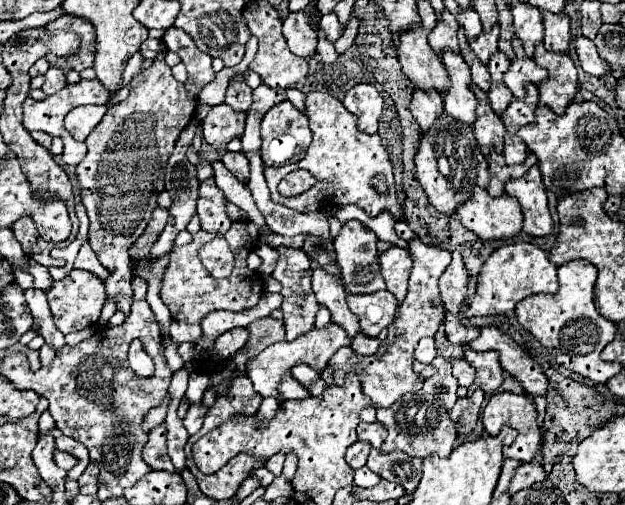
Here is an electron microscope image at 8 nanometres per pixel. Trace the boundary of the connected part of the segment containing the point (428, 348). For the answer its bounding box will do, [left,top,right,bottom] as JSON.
[414,337,436,363]

